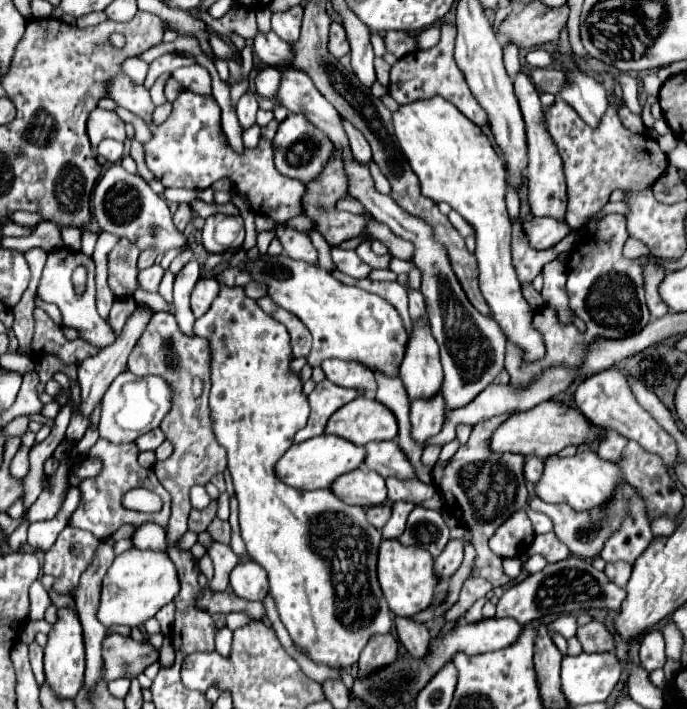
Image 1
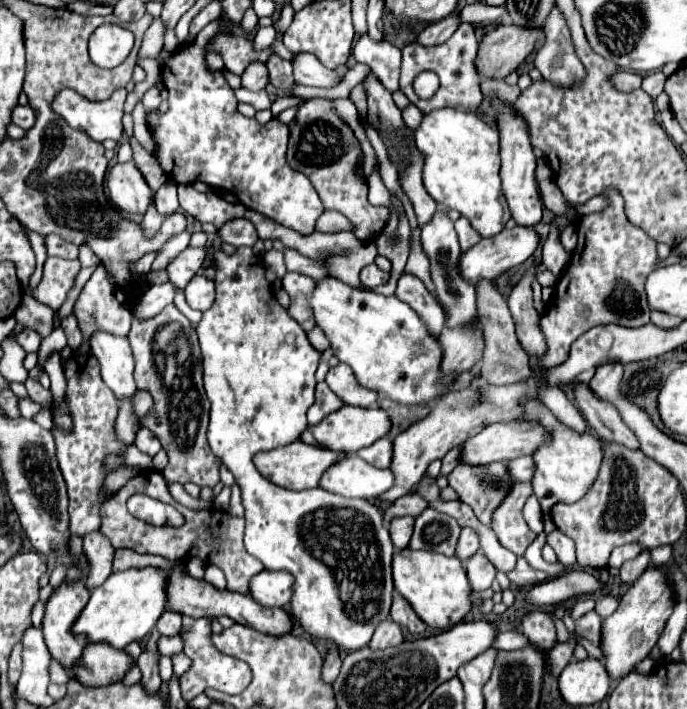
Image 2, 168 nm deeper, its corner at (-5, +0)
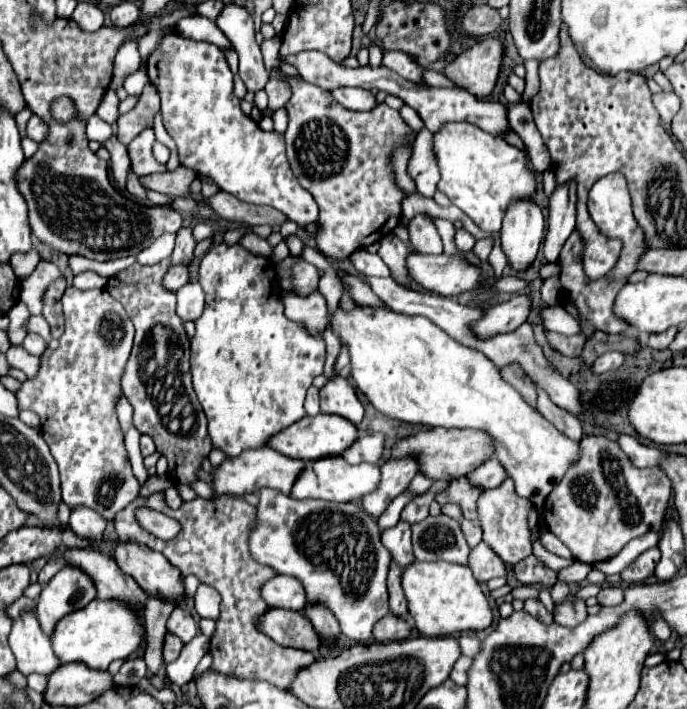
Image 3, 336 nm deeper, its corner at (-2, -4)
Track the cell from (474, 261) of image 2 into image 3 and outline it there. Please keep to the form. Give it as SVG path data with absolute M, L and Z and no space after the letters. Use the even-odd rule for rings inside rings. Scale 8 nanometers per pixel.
M407 254L409 276L429 292L439 296L457 296L461 292L471 292L481 282L481 270L457 256L427 256L427 254Z

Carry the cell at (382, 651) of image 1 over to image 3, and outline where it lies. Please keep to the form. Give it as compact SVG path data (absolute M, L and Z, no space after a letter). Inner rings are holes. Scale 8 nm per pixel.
M387 614L383 616L375 628L373 628L373 636L377 642L393 642L393 640L405 640L411 634L411 622L405 618L399 618L395 614Z

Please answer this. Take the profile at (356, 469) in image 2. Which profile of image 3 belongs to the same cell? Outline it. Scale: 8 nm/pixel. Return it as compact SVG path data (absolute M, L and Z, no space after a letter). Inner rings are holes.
M327 456L319 460L309 460L299 474L299 482L293 484L291 498L315 498L315 500L329 500L329 502L353 502L369 492L373 492L379 484L381 472L377 466L371 464L347 464L341 456Z

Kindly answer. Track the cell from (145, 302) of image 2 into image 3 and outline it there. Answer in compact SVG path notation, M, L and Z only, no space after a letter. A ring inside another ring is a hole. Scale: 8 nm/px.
M183 264L171 266L171 270L167 272L167 276L163 280L163 284L167 286L167 290L171 290L171 292L177 292L187 282L189 282L189 268L183 266Z

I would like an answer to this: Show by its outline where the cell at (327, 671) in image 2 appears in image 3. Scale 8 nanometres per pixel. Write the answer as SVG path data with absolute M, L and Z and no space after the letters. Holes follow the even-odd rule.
M305 606L305 616L313 622L315 630L323 636L323 638L337 638L341 634L337 618L331 614L331 610L327 610L327 606Z

